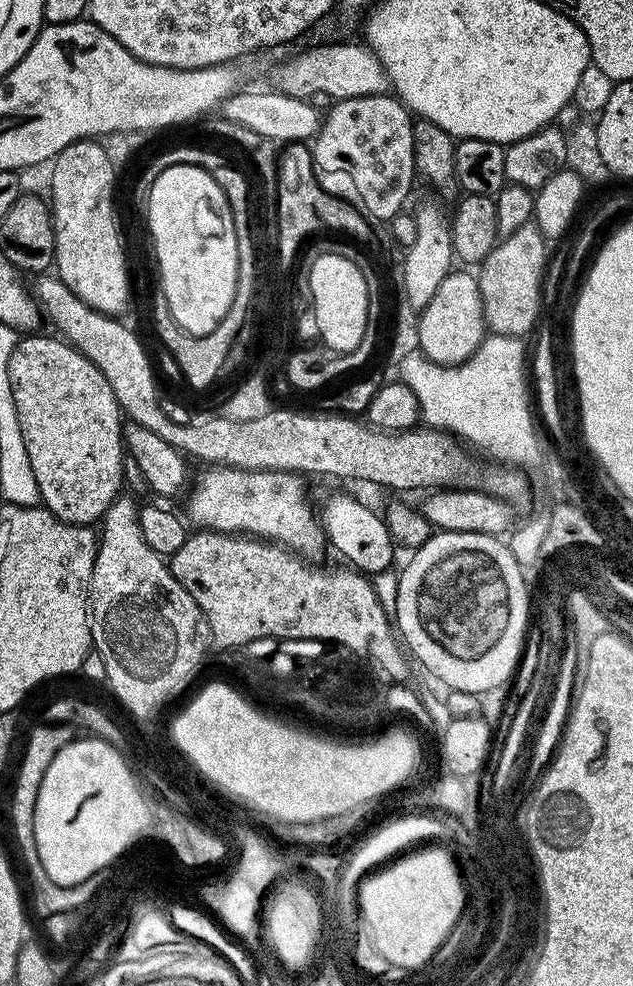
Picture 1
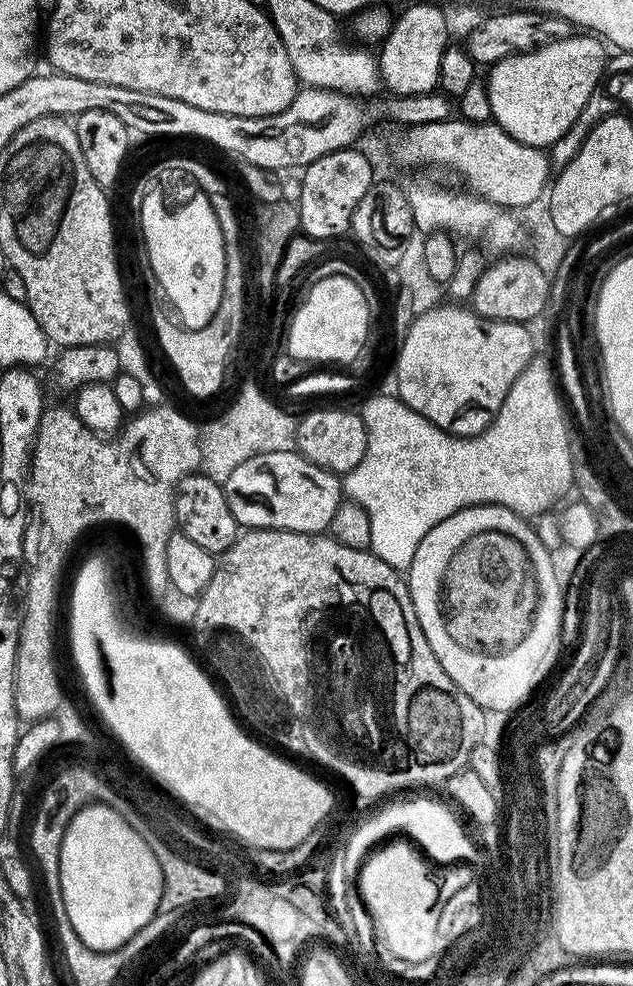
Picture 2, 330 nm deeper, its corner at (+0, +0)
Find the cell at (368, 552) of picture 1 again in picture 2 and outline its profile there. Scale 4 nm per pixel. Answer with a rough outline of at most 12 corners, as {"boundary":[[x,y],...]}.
{"boundary":[[296,450],[246,458],[222,483],[244,530],[320,534],[341,477]]}

